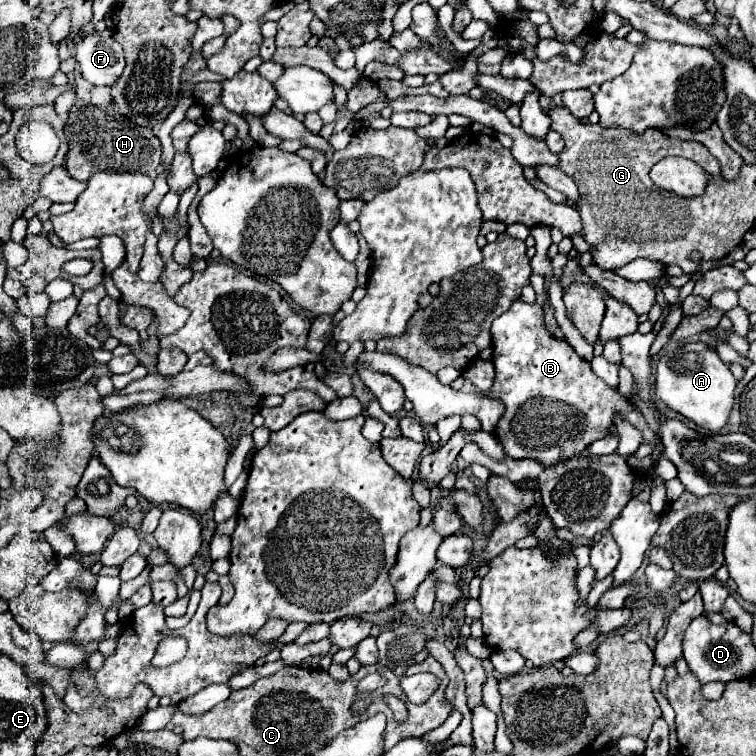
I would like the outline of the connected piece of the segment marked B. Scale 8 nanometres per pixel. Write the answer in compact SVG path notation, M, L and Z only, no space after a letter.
M520 298L514 300L510 310L492 324L492 346L496 378L488 396L506 404L506 414L494 430L506 456L536 458L544 466L552 466L558 460L582 452L594 440L608 436L618 412L642 430L644 442L656 440L656 434L630 400L604 384L572 346L548 334L540 304L526 304Z

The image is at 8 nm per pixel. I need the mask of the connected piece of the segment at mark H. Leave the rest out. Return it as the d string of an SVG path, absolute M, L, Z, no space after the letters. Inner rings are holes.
M86 104L84 108L78 108L70 112L68 122L64 124L64 132L68 138L68 154L66 154L66 170L74 180L88 180L96 172L144 172L152 176L160 164L160 140L150 128L142 128L138 124L132 124L126 116L120 116L112 104Z

